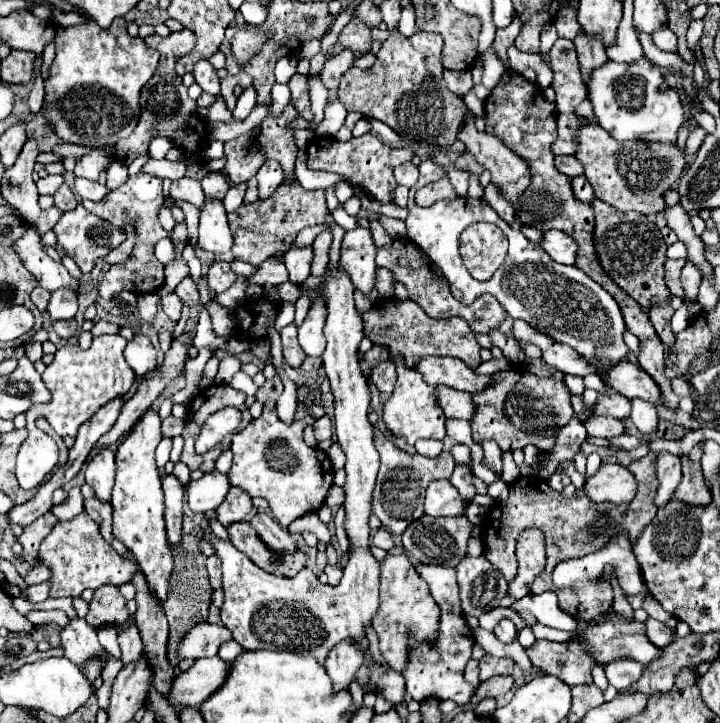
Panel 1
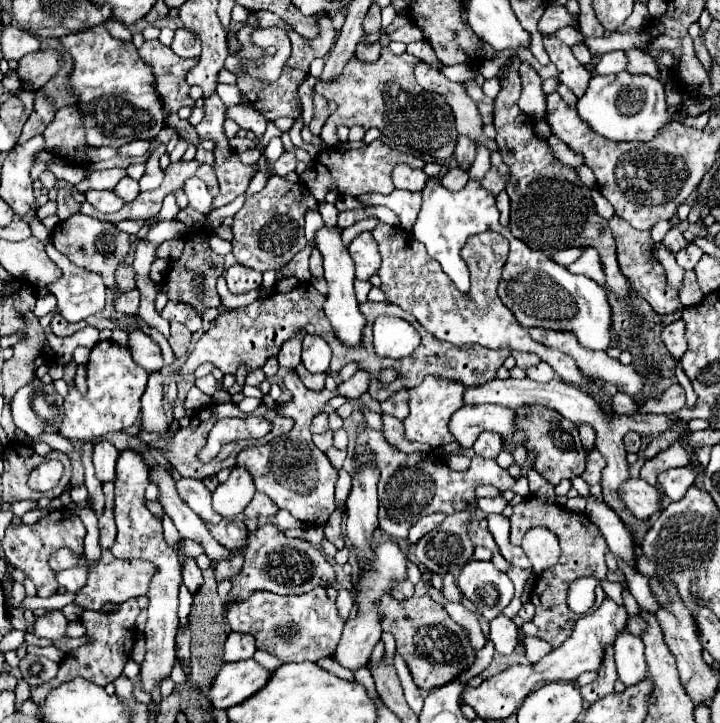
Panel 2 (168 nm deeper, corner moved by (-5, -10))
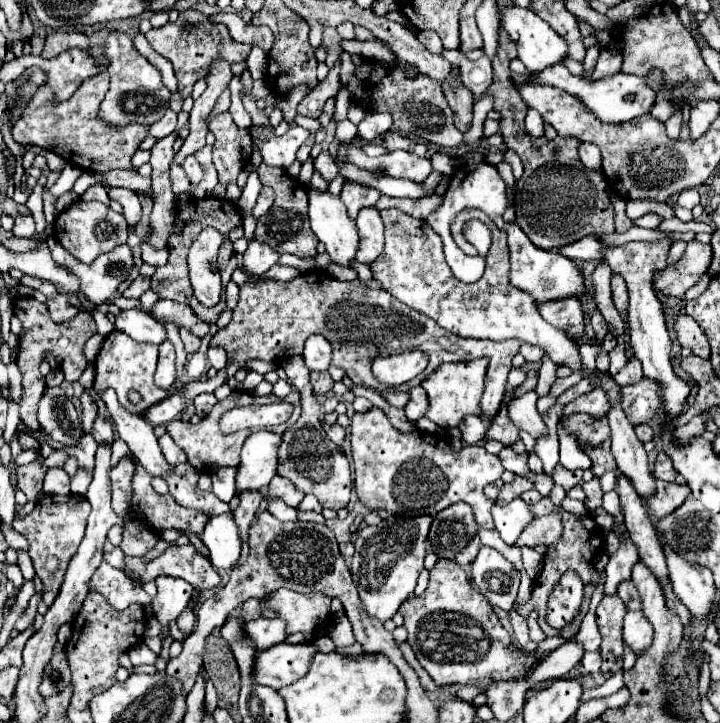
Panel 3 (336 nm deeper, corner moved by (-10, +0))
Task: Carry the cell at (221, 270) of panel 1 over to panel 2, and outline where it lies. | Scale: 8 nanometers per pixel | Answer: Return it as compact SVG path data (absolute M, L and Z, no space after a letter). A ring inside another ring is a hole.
M237 262L229 270L225 270L225 280L231 292L243 294L243 292L251 292L261 286L261 272L251 270Z

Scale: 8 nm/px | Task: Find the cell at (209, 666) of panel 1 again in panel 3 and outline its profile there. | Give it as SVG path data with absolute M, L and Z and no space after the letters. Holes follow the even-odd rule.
M278 644L266 650L260 650L254 658L252 680L270 686L282 688L298 678L302 678L310 666L310 658L316 654L310 644Z

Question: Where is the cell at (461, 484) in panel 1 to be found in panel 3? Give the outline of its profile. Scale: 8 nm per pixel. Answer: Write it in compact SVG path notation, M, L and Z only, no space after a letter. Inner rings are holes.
M456 502L434 516L428 540L438 558L454 560L454 556L470 544L470 538L474 538L476 532L478 526L470 506L466 506L466 502Z

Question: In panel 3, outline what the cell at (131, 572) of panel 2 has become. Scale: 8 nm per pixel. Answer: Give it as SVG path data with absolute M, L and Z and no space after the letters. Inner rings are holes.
M192 544L170 546L158 558L146 562L144 558L124 558L124 572L128 576L138 576L142 584L156 580L158 576L176 576L190 582L194 588L210 590L220 584L220 576L212 570L208 558L200 556Z

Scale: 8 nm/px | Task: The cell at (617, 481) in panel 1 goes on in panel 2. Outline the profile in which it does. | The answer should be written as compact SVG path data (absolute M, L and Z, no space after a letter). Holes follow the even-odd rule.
M627 480L621 486L621 498L625 506L639 518L649 520L661 510L661 494L655 486L647 484L645 480Z

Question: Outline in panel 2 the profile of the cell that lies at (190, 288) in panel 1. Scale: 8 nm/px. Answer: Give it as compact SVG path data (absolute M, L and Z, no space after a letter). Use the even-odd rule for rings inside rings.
M167 302L167 306L161 310L161 316L169 322L181 322L185 324L191 332L199 332L201 330L201 318L197 316L197 312L193 308L189 308L183 302Z

